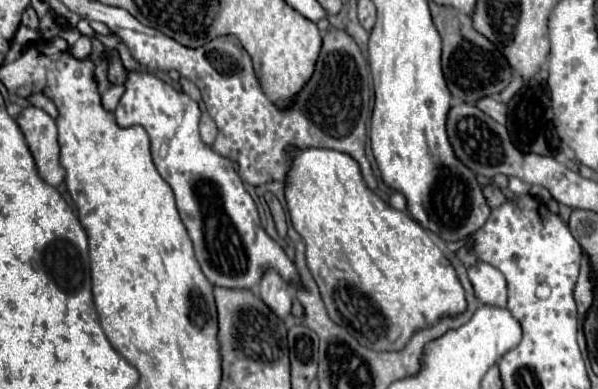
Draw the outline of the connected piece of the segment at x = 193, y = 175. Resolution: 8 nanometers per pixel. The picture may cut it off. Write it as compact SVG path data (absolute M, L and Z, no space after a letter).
M128 71L126 93L114 113L122 127L142 125L148 131L154 165L176 195L176 205L194 243L196 259L212 285L254 289L262 273L270 267L288 283L298 283L294 263L262 229L256 205L234 171L234 165L200 141L200 109L190 95L176 91L152 73Z

